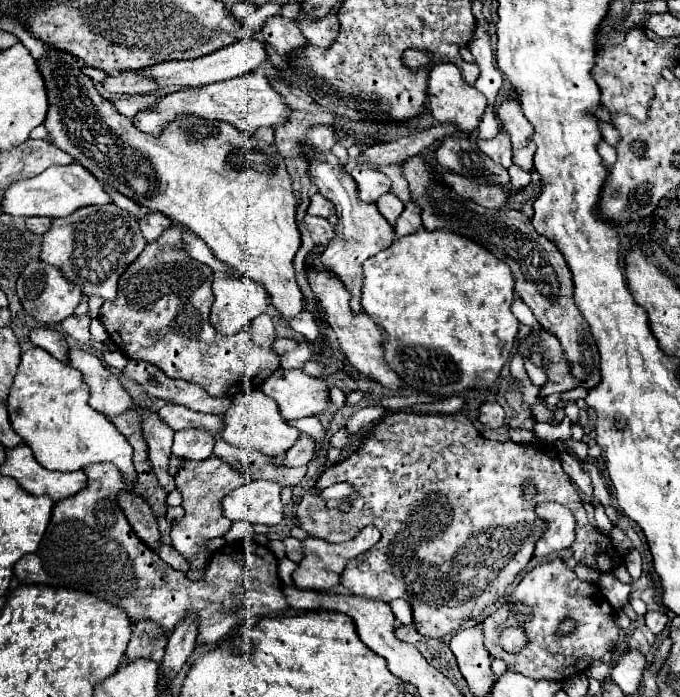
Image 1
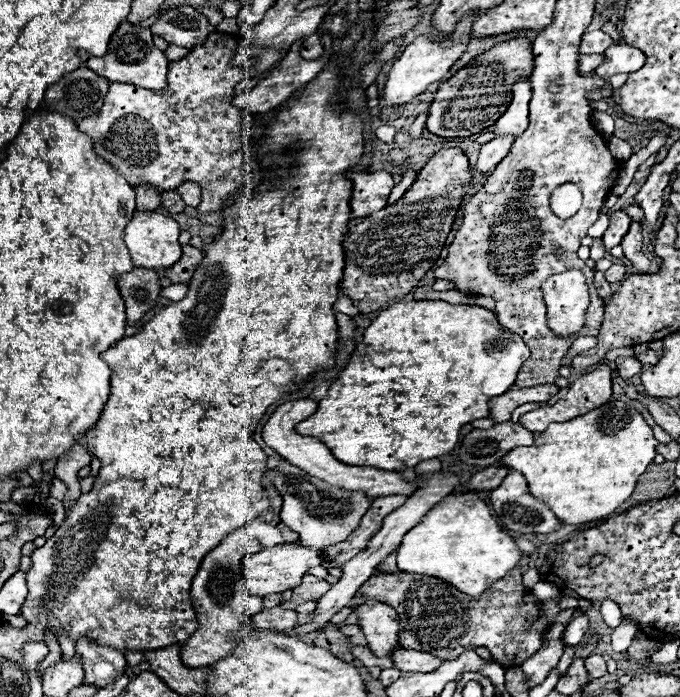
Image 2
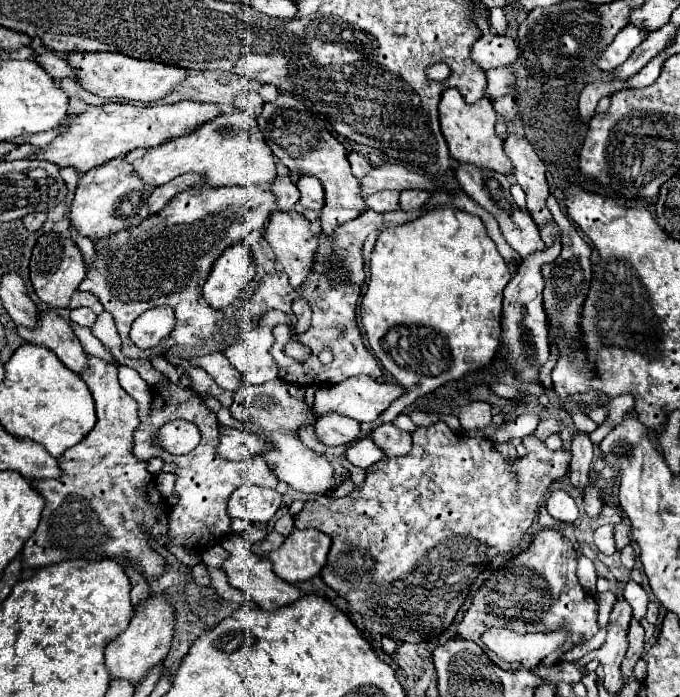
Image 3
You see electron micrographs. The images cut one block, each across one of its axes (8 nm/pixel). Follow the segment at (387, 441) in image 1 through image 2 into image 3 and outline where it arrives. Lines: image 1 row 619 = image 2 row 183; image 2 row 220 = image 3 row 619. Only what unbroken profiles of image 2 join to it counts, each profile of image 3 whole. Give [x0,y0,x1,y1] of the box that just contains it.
[294,422,570,644]

